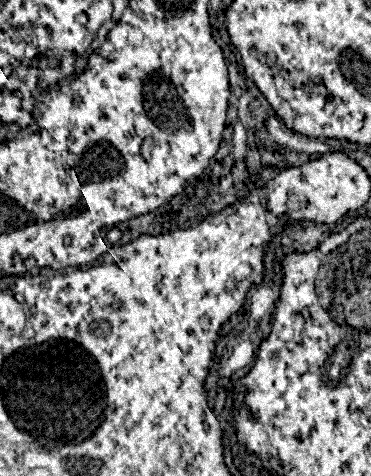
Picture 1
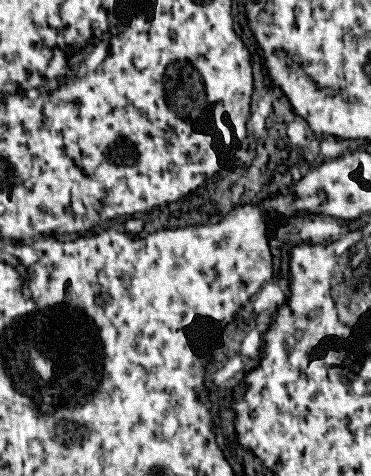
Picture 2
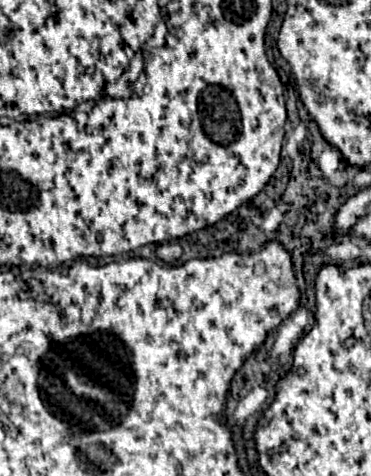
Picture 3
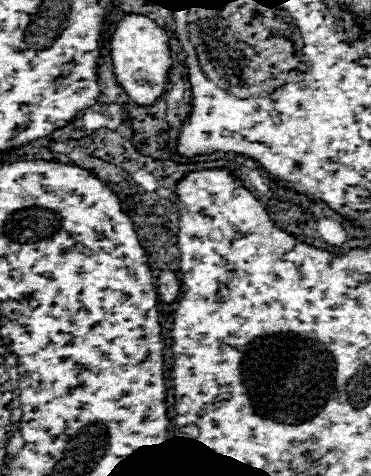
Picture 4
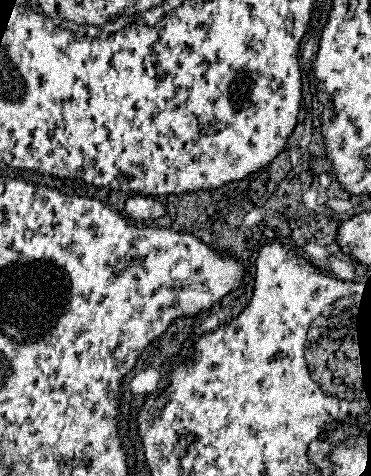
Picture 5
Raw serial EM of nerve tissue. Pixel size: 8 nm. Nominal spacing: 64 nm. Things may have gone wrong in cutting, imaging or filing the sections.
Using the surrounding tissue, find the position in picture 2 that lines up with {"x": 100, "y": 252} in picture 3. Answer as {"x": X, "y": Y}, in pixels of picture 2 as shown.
{"x": 67, "y": 226}

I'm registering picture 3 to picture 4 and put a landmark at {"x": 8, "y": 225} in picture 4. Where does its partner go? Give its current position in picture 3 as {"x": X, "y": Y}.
{"x": 216, "y": 87}

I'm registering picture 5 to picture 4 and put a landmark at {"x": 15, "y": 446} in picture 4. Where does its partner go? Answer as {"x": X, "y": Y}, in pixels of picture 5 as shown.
{"x": 31, "y": 18}

